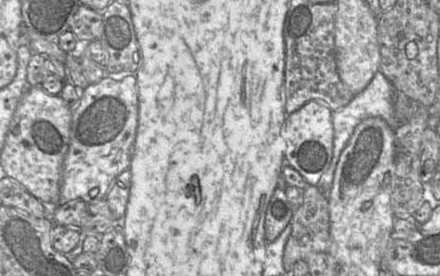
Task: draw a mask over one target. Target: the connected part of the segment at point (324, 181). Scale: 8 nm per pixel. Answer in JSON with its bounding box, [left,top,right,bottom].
[316,70,400,198]

